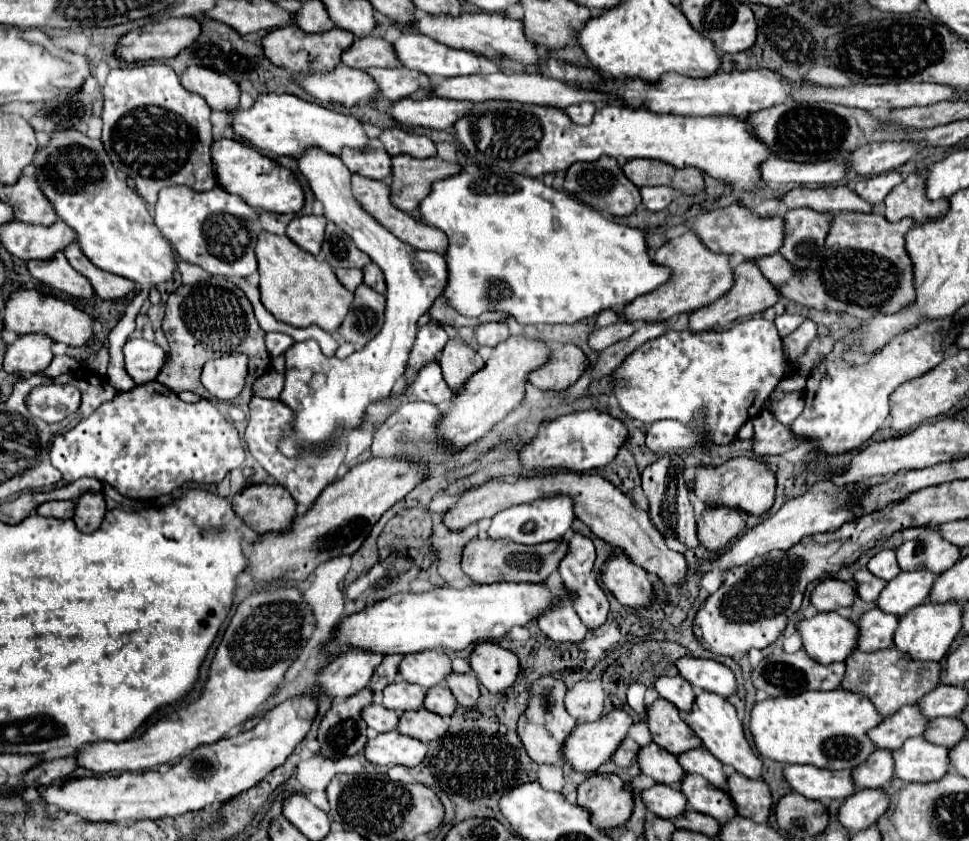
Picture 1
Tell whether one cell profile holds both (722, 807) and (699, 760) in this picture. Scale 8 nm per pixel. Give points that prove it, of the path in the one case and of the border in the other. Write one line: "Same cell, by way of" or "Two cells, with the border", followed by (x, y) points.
Two cells, with the border (686, 773), (692, 773), (703, 776), (709, 783), (711, 783), (711, 785), (715, 785), (715, 787), (718, 787), (719, 789), (725, 789)

